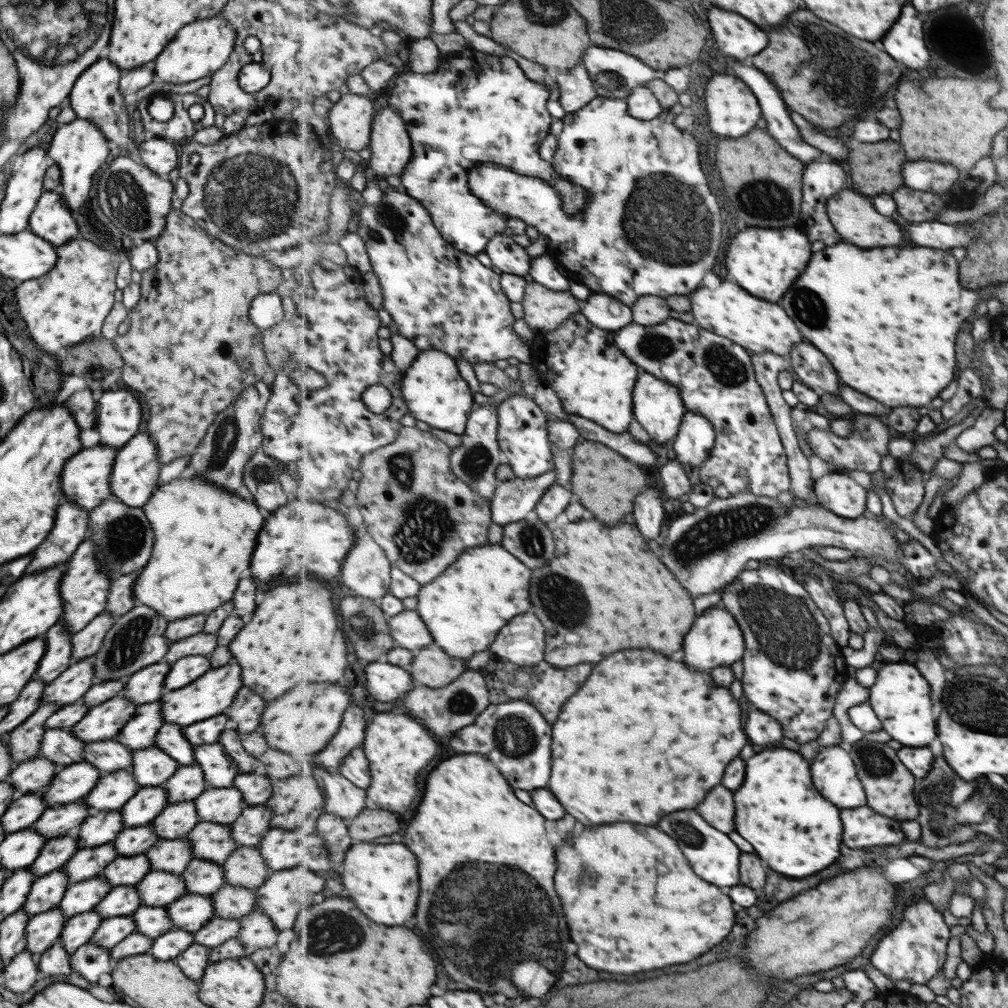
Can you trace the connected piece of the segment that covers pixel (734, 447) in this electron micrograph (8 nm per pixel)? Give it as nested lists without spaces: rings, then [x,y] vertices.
[[[669,318],[657,326],[641,326],[633,321],[633,324],[619,330],[615,338],[619,348],[623,348],[622,351],[627,352],[627,356],[631,356],[631,360],[638,364],[641,370],[645,369],[660,379],[677,385],[688,410],[701,413],[714,425],[717,434],[716,444],[710,458],[700,468],[699,476],[701,482],[714,488],[717,497],[727,498],[740,492],[752,492],[780,500],[788,507],[796,503],[786,447],[774,413],[771,412],[766,392],[758,381],[752,352],[734,340],[675,318]]]

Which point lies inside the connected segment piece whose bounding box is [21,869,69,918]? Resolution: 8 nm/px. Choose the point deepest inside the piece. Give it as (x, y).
(45, 892)

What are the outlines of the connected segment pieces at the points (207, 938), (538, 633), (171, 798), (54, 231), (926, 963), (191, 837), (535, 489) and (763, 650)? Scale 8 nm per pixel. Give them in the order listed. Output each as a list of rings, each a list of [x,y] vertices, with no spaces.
[[[211,917],[198,931],[192,933],[193,942],[207,946],[211,949],[219,946],[222,942],[231,938],[236,938],[240,922],[238,919],[224,919],[221,917]]]
[[[534,612],[516,616],[499,632],[493,654],[519,666],[532,667],[546,660],[546,632]]]
[[[197,764],[178,766],[160,786],[166,790],[166,801],[169,805],[181,801],[192,801],[208,788],[203,780],[203,771]]]
[[[57,190],[43,191],[28,219],[30,231],[57,247],[77,234],[77,225]]]
[[[921,898],[915,904],[908,906],[902,912],[899,924],[880,938],[870,956],[870,962],[893,982],[908,980],[912,983],[927,984],[931,978],[939,974],[947,960],[949,938],[951,938],[951,927],[945,924],[942,912],[939,912],[929,900]]]
[[[199,821],[185,836],[195,859],[223,864],[237,846],[230,835],[230,826]]]
[[[552,470],[530,479],[500,480],[491,500],[494,522],[505,526],[530,518],[543,495],[557,483],[557,477],[557,470]]]
[[[759,566],[758,569],[747,568],[739,575],[737,580],[734,580],[733,583],[725,587],[721,593],[721,598],[720,604],[735,616],[737,624],[739,624],[741,630],[743,630],[747,644],[745,656],[742,660],[744,671],[741,682],[742,689],[744,690],[744,701],[749,705],[749,708],[755,706],[755,708],[774,716],[783,725],[787,738],[799,744],[817,740],[817,738],[822,735],[822,732],[826,730],[827,720],[833,717],[833,710],[835,710],[835,705],[837,704],[837,695],[839,695],[845,682],[850,679],[849,672],[847,672],[848,662],[843,654],[843,649],[833,637],[830,620],[827,618],[826,613],[818,607],[818,604],[812,599],[810,592],[806,588],[803,588],[796,579],[793,580],[793,578],[789,578],[789,576],[787,576],[785,572],[781,572],[781,570],[775,570],[775,572],[773,572],[773,570],[767,568],[767,566]]]

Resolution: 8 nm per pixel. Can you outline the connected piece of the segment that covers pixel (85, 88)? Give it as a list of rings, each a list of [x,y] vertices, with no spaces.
[[[98,58],[95,64],[90,64],[73,83],[70,94],[70,107],[76,114],[76,118],[91,121],[102,133],[105,139],[113,147],[115,144],[125,148],[127,155],[133,152],[132,159],[142,164],[137,157],[137,148],[133,141],[129,140],[129,121],[131,118],[127,115],[123,96],[118,89],[118,80],[120,77],[120,68],[115,66],[107,58]]]

